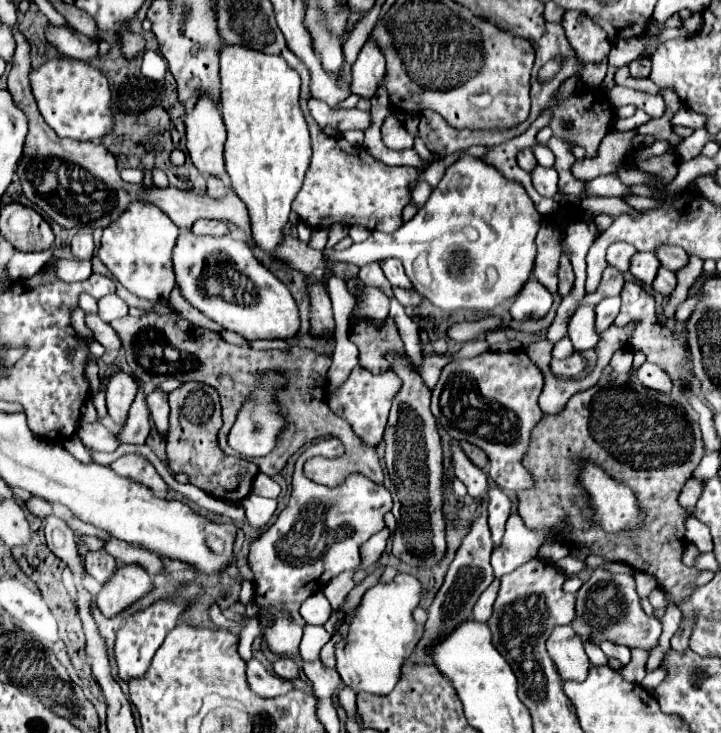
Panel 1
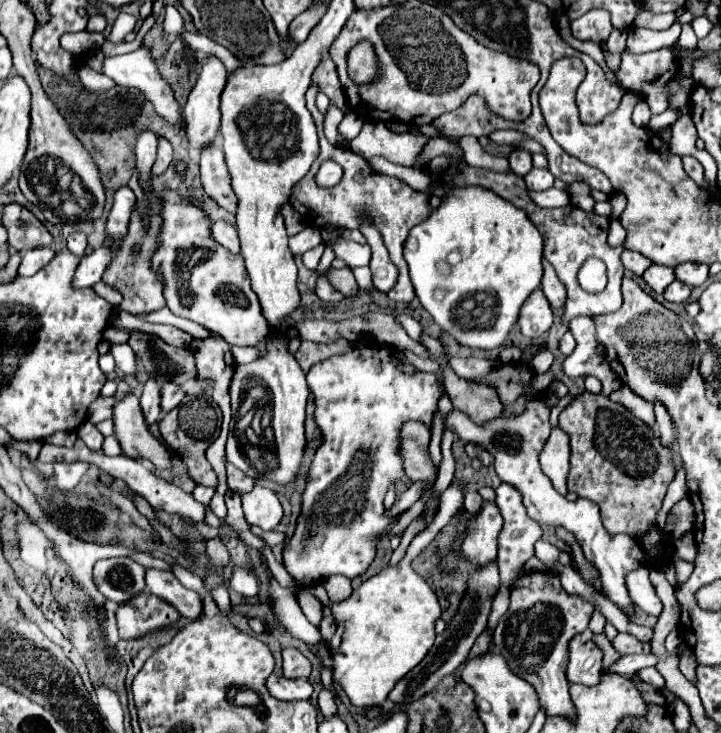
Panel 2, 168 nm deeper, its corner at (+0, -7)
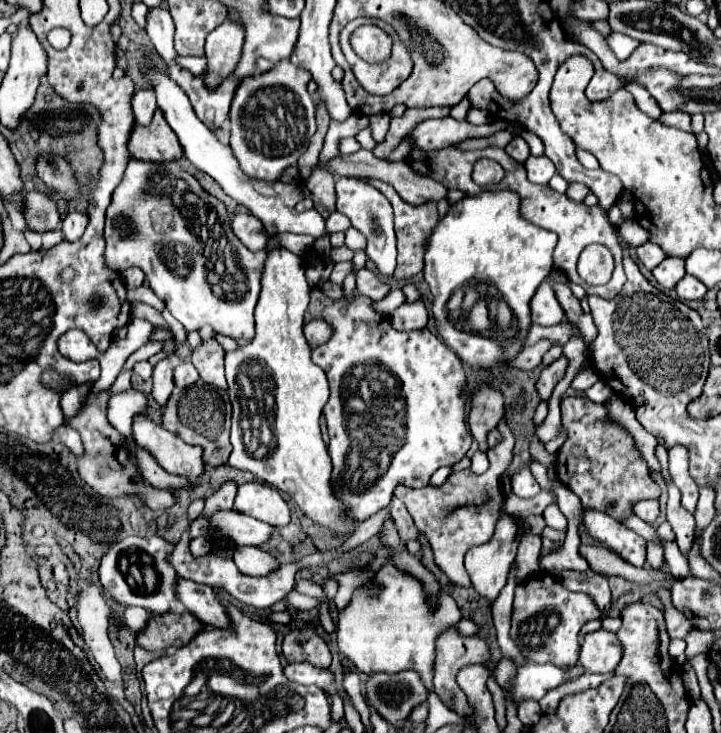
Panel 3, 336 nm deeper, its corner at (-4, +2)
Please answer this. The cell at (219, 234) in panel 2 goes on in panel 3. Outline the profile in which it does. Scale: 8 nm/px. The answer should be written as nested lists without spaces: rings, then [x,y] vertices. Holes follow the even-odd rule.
[[[248,212],[236,214],[236,216],[232,218],[232,230],[234,230],[234,234],[240,238],[240,242],[242,242],[248,250],[252,250],[252,252],[264,250],[264,246],[266,246],[266,242],[268,242],[268,234],[266,234],[262,222],[260,222],[256,216],[248,214]]]

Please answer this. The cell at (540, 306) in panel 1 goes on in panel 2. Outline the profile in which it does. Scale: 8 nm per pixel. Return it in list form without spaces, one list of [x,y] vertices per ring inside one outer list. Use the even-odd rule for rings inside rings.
[[[536,289],[522,305],[518,315],[518,325],[524,337],[538,339],[552,327],[552,309],[540,289]]]

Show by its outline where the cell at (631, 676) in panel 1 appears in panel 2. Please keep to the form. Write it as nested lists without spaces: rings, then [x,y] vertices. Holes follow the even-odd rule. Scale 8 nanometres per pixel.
[[[618,633],[612,645],[620,653],[650,653],[650,643],[642,643],[630,633]]]

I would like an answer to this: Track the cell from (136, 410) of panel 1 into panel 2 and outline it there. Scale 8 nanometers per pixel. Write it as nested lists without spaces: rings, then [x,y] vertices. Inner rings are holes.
[[[148,379],[144,383],[140,407],[142,407],[142,413],[144,413],[146,425],[152,425],[160,419],[160,383],[156,383],[156,379]]]

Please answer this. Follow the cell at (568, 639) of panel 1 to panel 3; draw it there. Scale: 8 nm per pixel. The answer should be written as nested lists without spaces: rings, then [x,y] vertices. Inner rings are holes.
[[[596,630],[588,634],[580,648],[580,666],[594,674],[612,672],[622,658],[622,644],[614,632]]]

